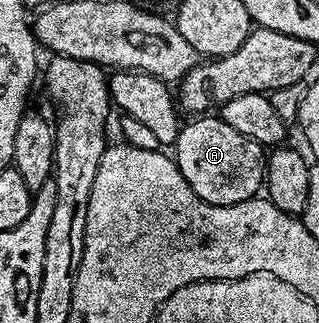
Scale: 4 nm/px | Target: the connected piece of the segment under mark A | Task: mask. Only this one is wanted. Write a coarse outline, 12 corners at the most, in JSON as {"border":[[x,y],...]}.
{"border":[[218,117],[184,122],[179,172],[213,205],[260,194],[265,148]]}

